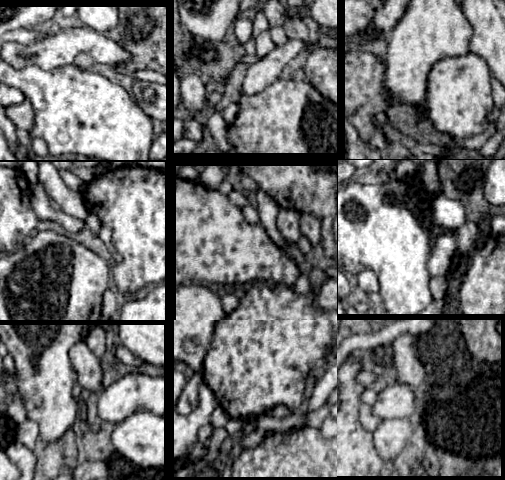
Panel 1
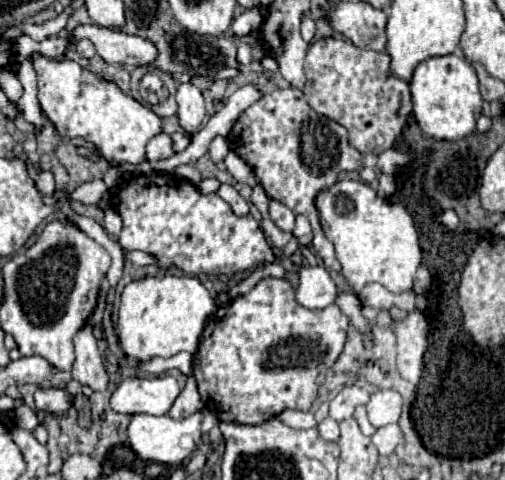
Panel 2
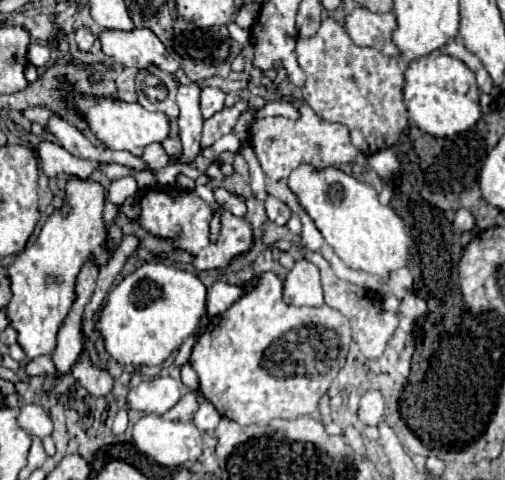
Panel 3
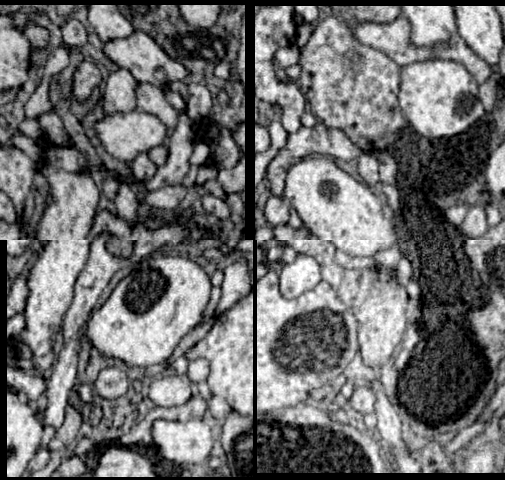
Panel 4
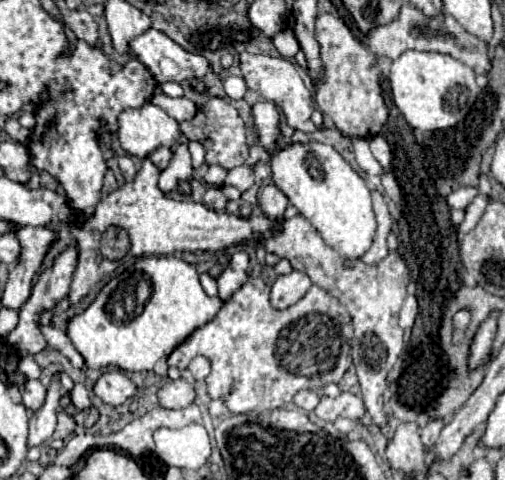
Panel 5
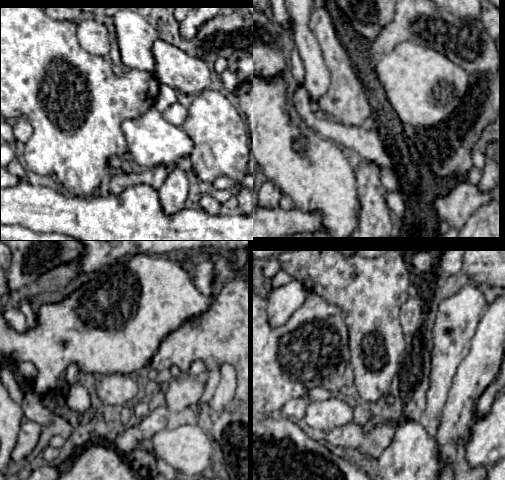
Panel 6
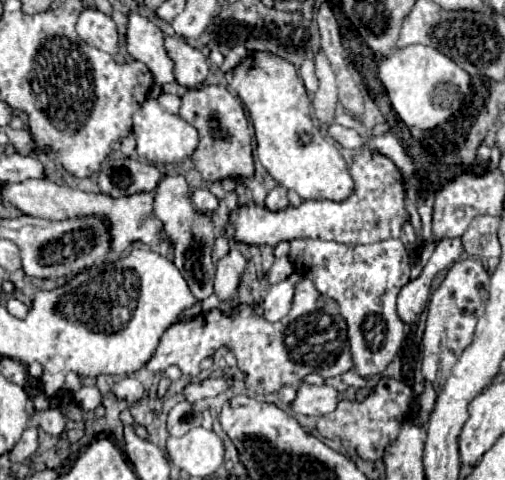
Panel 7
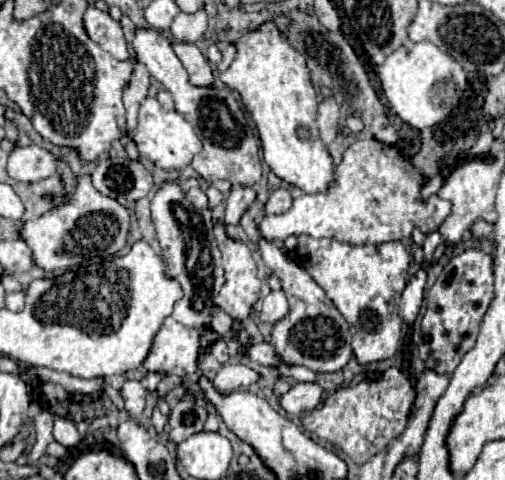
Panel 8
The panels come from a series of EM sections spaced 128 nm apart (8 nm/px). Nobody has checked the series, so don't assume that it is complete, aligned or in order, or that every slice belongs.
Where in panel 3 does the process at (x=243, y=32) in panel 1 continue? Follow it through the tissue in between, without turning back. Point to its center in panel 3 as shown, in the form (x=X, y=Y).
(x=248, y=14)

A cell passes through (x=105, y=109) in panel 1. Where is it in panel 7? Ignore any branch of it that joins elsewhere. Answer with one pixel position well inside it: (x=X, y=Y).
(x=162, y=138)

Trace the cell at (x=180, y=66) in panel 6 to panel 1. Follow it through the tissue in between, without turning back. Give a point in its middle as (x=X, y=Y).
(x=58, y=50)

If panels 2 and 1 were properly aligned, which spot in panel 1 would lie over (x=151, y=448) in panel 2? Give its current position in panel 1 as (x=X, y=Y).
(x=146, y=452)

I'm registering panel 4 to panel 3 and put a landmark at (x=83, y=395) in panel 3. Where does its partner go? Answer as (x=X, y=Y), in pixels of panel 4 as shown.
(x=90, y=392)

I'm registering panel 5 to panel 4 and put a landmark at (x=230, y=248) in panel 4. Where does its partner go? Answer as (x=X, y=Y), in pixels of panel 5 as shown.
(x=223, y=251)

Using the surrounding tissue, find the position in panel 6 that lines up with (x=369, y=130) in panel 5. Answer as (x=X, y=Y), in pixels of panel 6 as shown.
(x=362, y=126)

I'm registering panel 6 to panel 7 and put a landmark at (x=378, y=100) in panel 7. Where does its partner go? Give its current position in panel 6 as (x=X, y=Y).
(x=371, y=96)

